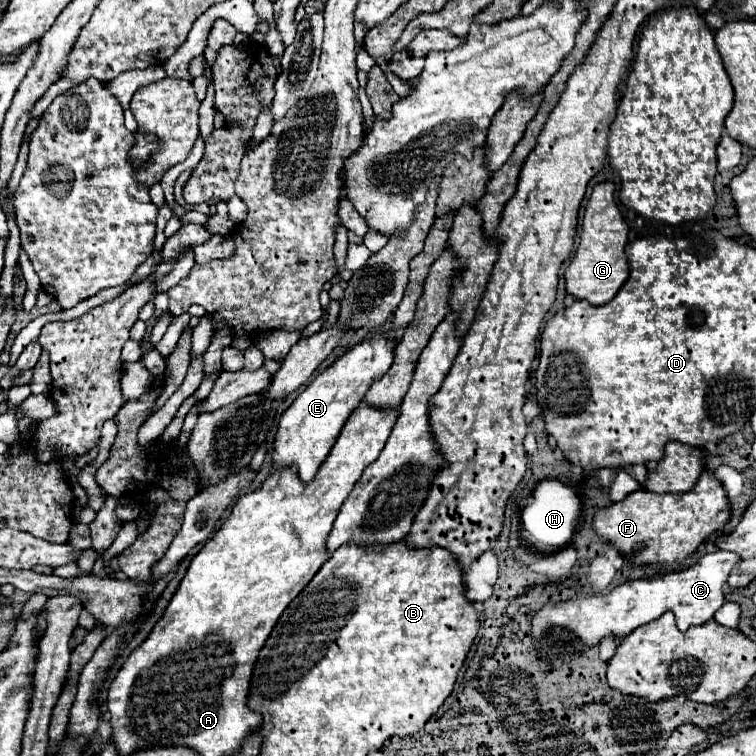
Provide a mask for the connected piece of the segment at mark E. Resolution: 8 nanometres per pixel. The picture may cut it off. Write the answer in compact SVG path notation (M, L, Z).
M371 337L349 349L343 357L339 357L331 367L319 373L309 387L289 405L289 409L281 415L277 435L273 441L273 469L287 469L295 467L303 485L315 477L319 465L329 455L341 427L349 419L349 415L359 407L367 389L373 385L377 377L391 367L393 361L393 347L391 341L385 337Z

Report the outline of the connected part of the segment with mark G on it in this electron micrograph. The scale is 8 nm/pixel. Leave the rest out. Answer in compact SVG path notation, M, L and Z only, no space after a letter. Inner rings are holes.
M597 183L593 187L593 193L585 205L577 253L569 263L569 267L565 269L567 293L573 295L575 299L589 301L591 305L609 303L629 277L629 265L623 253L629 229L615 205L613 191L615 191L613 183Z

